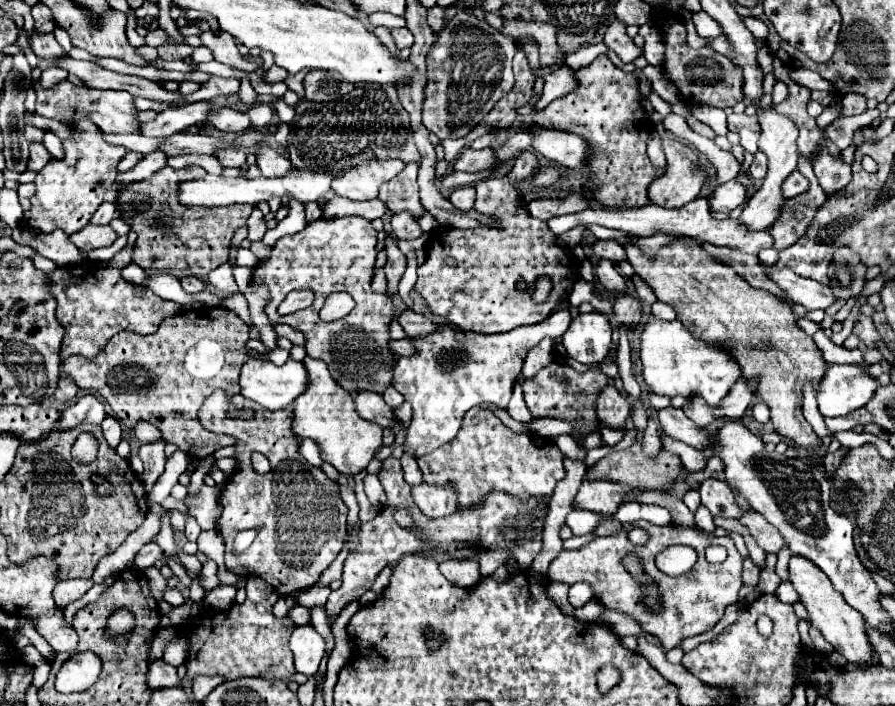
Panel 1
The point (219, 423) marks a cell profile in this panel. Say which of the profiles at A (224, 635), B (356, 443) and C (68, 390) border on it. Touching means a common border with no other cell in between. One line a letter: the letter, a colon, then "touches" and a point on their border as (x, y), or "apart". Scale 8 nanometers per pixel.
A: touches (266, 583)
B: touches (292, 422)
C: apart

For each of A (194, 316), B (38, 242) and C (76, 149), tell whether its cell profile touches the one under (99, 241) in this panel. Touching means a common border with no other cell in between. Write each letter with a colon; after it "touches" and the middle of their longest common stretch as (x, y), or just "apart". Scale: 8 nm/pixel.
A: apart
B: touches (74, 243)
C: touches (80, 230)

